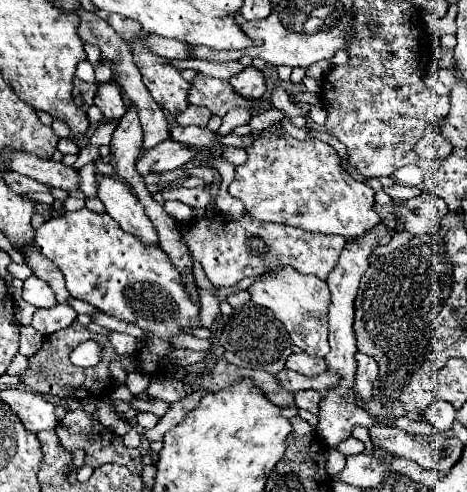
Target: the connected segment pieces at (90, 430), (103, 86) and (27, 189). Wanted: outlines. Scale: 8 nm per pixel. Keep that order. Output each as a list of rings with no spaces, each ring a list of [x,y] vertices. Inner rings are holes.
[[[75,409],[75,411],[67,411],[67,415],[59,421],[57,429],[55,429],[61,445],[69,451],[73,457],[75,449],[85,449],[87,453],[87,463],[91,467],[101,467],[105,463],[119,463],[125,465],[133,475],[141,475],[143,463],[141,463],[141,453],[139,449],[129,449],[123,445],[123,437],[113,433],[111,429],[103,427],[99,421],[91,419],[83,409]]]
[[[113,81],[97,83],[93,103],[101,109],[105,119],[119,119],[125,113],[125,105],[121,99],[121,87]]]
[[[13,171],[3,173],[3,179],[15,193],[51,193],[49,185],[43,185],[31,177],[25,177],[25,175],[19,175]]]

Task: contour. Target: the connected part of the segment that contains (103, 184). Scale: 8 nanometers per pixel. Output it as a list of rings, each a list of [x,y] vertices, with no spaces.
[[[97,175],[97,183],[99,199],[103,201],[107,213],[121,225],[121,229],[133,233],[147,245],[159,245],[159,235],[131,187],[121,179],[107,175]]]

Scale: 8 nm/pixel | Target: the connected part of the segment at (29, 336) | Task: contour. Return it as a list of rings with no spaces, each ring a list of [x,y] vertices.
[[[31,325],[21,327],[21,347],[19,347],[21,355],[31,357],[41,349],[41,345],[43,345],[43,333],[33,329]]]

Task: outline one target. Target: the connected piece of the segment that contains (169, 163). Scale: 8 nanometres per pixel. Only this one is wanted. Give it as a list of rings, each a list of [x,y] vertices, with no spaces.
[[[165,139],[163,143],[143,151],[143,155],[137,159],[137,171],[141,175],[149,175],[153,171],[163,173],[169,169],[183,167],[193,157],[195,157],[195,149],[189,149],[187,145],[181,145],[173,139]]]

